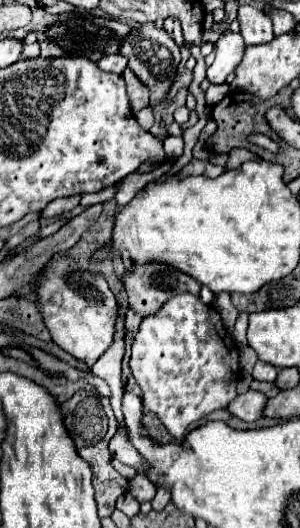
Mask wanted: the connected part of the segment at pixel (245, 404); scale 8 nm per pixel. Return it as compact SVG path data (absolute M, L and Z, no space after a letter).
M248 389L246 393L238 395L236 401L232 401L228 405L228 409L230 409L232 415L236 415L236 417L248 421L248 423L254 423L254 421L258 421L258 419L264 417L266 403L268 403L268 397L264 393Z

